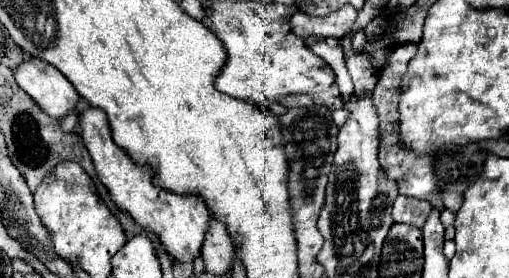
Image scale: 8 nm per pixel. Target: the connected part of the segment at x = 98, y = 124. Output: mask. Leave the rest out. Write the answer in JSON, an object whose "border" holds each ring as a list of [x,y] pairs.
{"border":[[[89,108],[89,110],[81,112],[79,126],[81,126],[83,144],[87,146],[91,158],[93,158],[97,176],[107,186],[117,208],[131,214],[137,220],[137,224],[141,224],[145,230],[155,232],[159,236],[163,248],[175,260],[183,260],[183,262],[195,260],[201,252],[207,222],[211,218],[211,212],[209,212],[207,204],[203,202],[203,198],[199,198],[197,194],[175,194],[171,190],[155,186],[155,182],[153,182],[155,170],[147,164],[137,164],[125,150],[121,150],[113,142],[107,114],[103,110]]]}

